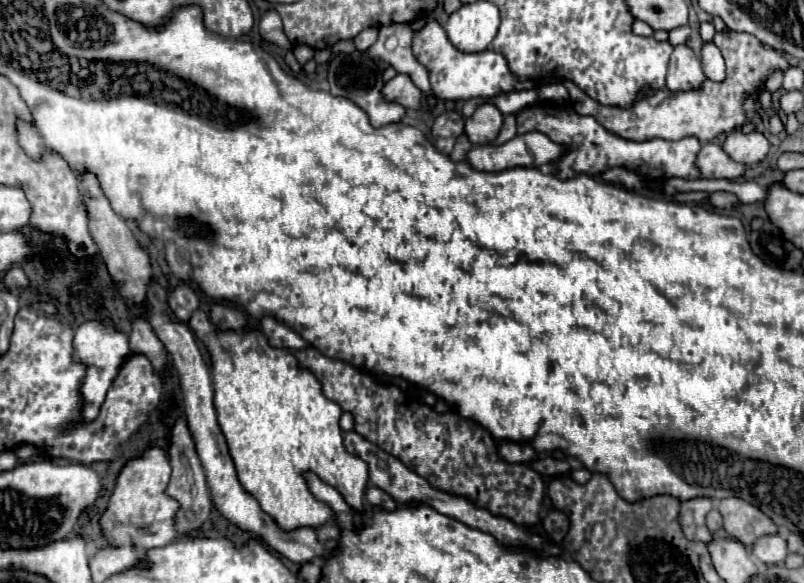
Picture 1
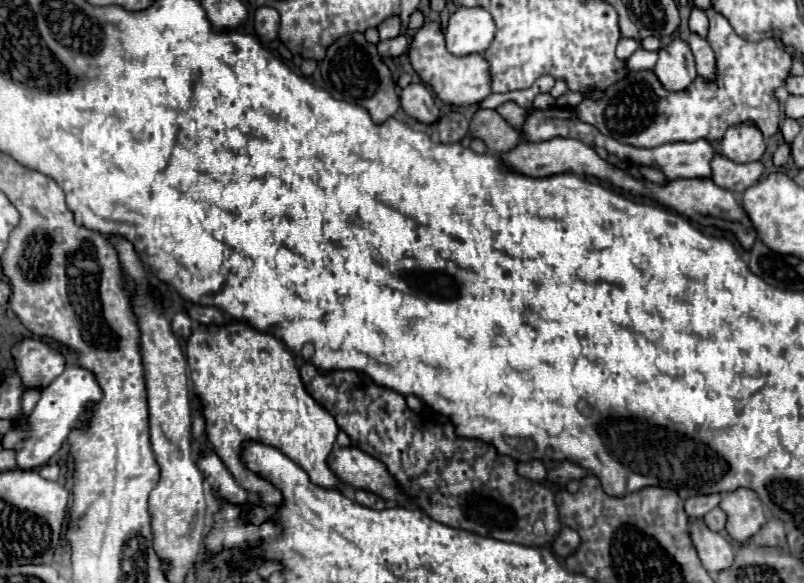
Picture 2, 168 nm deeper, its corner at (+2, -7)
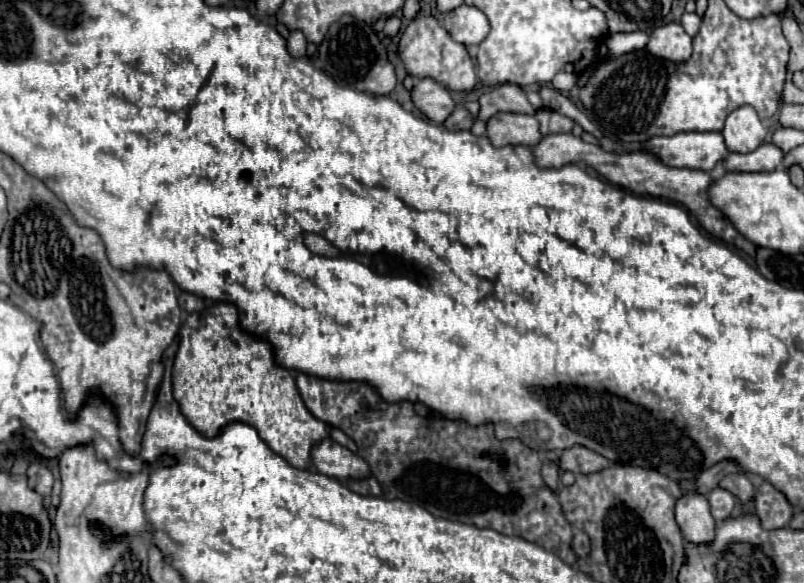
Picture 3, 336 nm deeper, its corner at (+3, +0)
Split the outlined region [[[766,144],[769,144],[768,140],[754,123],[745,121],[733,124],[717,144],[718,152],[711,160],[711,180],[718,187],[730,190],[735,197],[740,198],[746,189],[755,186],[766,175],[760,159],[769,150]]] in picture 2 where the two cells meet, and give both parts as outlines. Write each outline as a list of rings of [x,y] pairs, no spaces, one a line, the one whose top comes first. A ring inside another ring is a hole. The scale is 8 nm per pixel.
[[[750,121],[740,122],[738,124],[733,124],[728,128],[728,131],[724,133],[721,141],[718,142],[717,148],[718,153],[722,156],[726,156],[728,160],[736,162],[738,164],[744,164],[748,162],[754,162],[755,160],[761,160],[763,154],[769,150],[766,147],[769,144],[765,136],[762,135],[762,131],[756,125]]]
[[[717,152],[711,160],[711,180],[718,187],[730,190],[735,197],[740,198],[746,189],[763,179],[766,175],[764,167],[761,160],[738,164]]]

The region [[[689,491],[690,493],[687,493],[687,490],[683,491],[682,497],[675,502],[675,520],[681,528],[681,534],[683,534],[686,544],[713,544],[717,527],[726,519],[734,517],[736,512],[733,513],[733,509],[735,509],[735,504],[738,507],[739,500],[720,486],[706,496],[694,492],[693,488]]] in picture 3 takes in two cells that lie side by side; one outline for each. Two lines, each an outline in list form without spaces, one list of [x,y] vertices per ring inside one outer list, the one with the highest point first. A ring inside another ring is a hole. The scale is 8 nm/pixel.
[[[719,486],[713,489],[713,492],[708,493],[706,497],[713,518],[718,525],[724,523],[726,519],[734,517],[736,512],[733,513],[733,509],[735,509],[735,504],[738,507],[739,500],[731,492]]]
[[[693,488],[689,491],[690,493],[687,493],[687,490],[683,491],[682,497],[675,502],[675,520],[681,528],[681,534],[683,534],[686,544],[713,544],[719,525],[713,518],[708,499],[706,496],[694,492]]]

